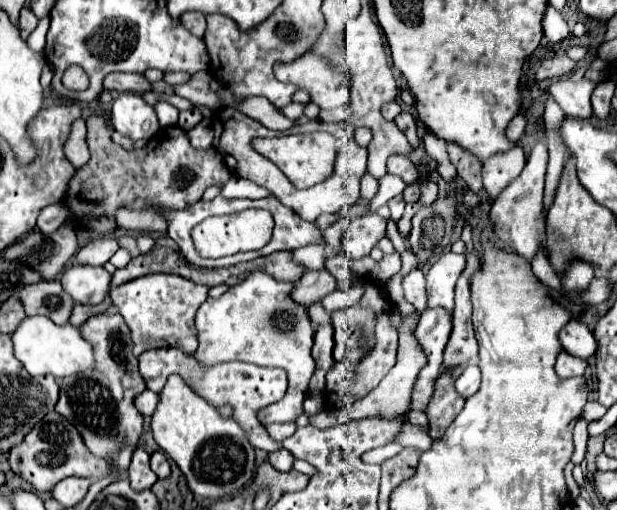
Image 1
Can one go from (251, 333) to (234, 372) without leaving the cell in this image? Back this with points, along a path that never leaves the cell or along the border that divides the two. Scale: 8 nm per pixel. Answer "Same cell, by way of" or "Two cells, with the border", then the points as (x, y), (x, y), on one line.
Two cells, with the border (194, 354), (202, 364), (208, 366), (224, 362), (245, 362), (263, 367), (284, 369), (286, 374), (288, 374), (288, 387)

